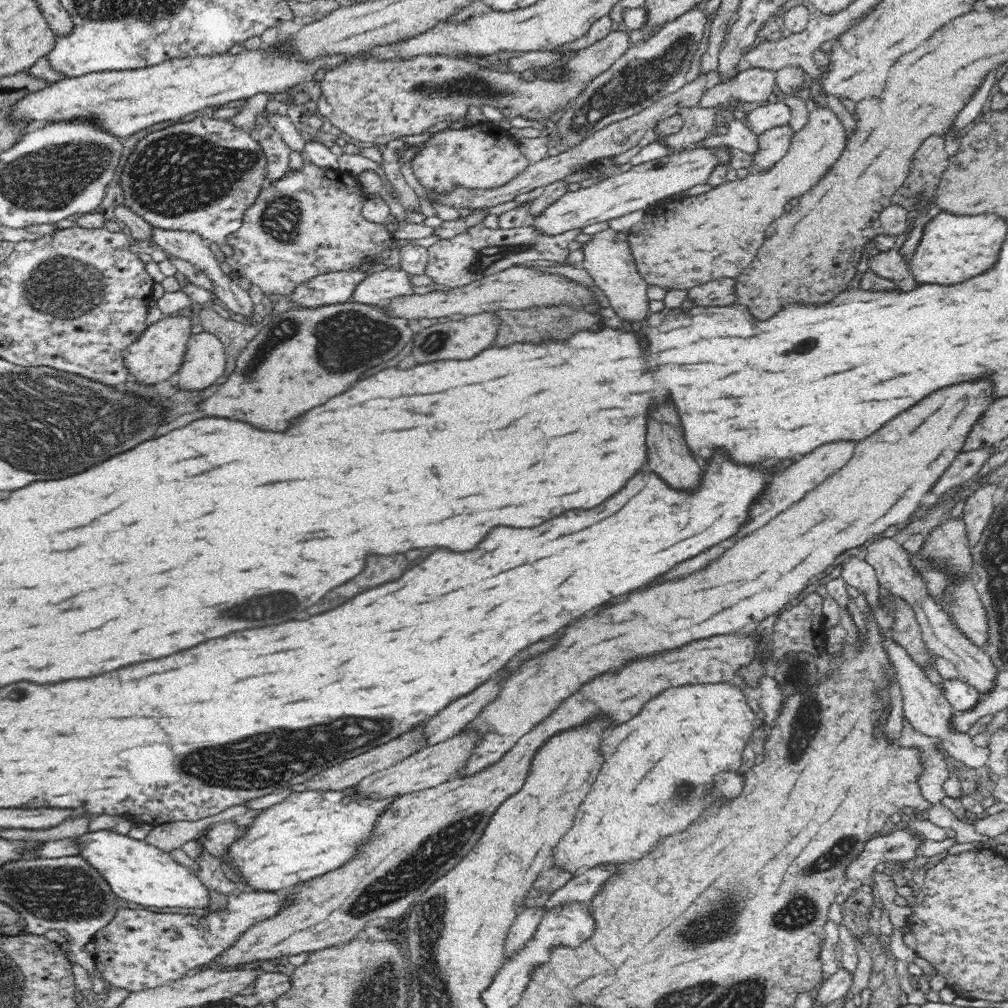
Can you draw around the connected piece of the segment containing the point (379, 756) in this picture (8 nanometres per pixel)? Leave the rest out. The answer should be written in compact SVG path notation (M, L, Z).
M420 730L408 732L406 736L400 736L400 738L392 740L389 744L384 744L384 746L380 746L380 748L374 748L374 750L362 754L362 756L344 760L344 762L335 764L323 772L318 772L318 774L312 776L310 780L303 782L304 790L309 790L310 792L340 792L346 790L346 788L353 788L355 784L358 784L364 780L364 778L400 763L424 747L426 747L426 742L423 734L420 734Z

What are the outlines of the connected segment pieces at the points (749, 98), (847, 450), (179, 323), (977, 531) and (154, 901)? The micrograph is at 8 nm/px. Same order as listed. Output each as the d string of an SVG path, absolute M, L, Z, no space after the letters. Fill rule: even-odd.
M749 68L737 73L735 77L710 88L700 106L713 108L723 106L732 100L743 102L764 103L775 83L775 71L765 68Z
M836 440L836 442L820 444L818 448L814 448L814 450L808 452L806 456L802 456L802 460L798 460L796 464L792 464L782 476L778 476L778 478L772 480L772 486L770 486L768 494L764 496L762 504L758 504L758 506L752 508L752 520L750 520L750 524L746 524L738 536L750 534L756 526L764 524L766 520L770 520L770 518L776 516L778 512L786 510L792 502L796 502L798 498L802 498L808 490L816 488L816 486L818 486L822 480L826 480L832 472L836 472L838 468L842 468L844 464L848 464L850 458L852 458L852 454L854 454L854 448L856 448L856 442L854 442L854 440Z
M174 314L173 317L164 316L150 326L122 351L121 361L124 363L127 373L134 376L135 382L142 386L153 386L158 382L168 380L180 368L188 339L192 336L190 332L194 322L194 319Z
M982 485L971 497L964 500L961 519L965 526L968 548L980 540L994 512L994 492L998 485Z
M102 829L87 831L82 835L72 837L71 842L72 850L77 849L74 854L83 858L94 870L97 870L121 901L136 902L144 906L156 906L156 908L162 908L162 906L194 908L208 904L208 888L204 887L198 877L193 876L190 868L180 865L168 852L148 844L145 839L138 840L112 829Z

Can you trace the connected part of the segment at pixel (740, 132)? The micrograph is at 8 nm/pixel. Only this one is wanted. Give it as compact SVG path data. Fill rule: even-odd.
M736 116L730 118L726 124L728 132L721 136L708 136L693 144L693 148L721 148L731 146L745 153L752 154L757 150L757 136L754 136Z

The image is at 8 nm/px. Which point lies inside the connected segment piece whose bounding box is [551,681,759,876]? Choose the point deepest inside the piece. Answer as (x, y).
(686, 735)

